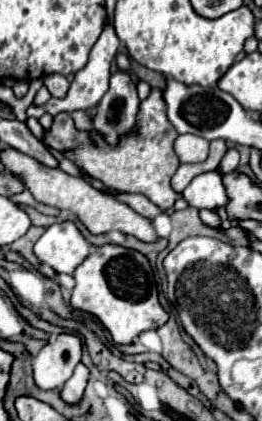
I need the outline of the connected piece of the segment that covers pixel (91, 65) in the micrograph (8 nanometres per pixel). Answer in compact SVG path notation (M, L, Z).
M106 17L106 25L102 29L102 35L98 37L98 41L94 43L92 51L90 51L90 59L86 63L86 67L82 67L76 75L74 75L74 81L70 83L70 89L66 93L66 97L62 99L50 99L44 107L36 107L36 105L30 105L28 107L28 117L40 117L42 113L50 113L50 115L58 115L58 113L72 113L76 109L84 109L84 111L90 111L98 105L98 101L104 97L104 93L108 91L108 79L110 79L110 65L112 65L112 59L116 57L118 53L118 47L120 47L120 41L114 33L114 27L108 23L108 17Z

